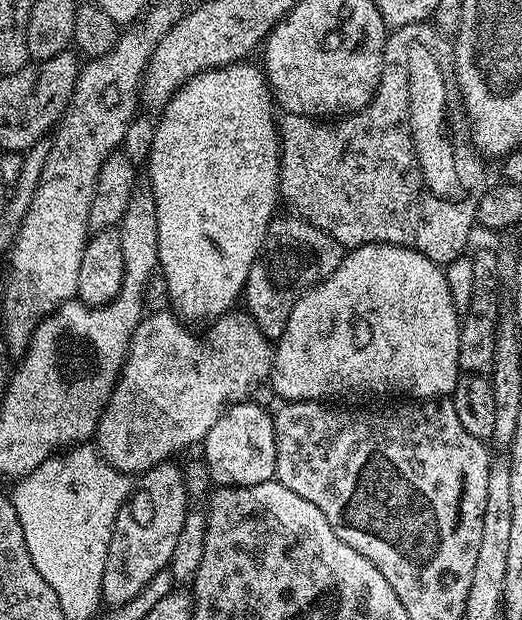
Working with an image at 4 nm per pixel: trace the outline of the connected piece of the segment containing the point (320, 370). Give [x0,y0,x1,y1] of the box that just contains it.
[270,243,462,405]

